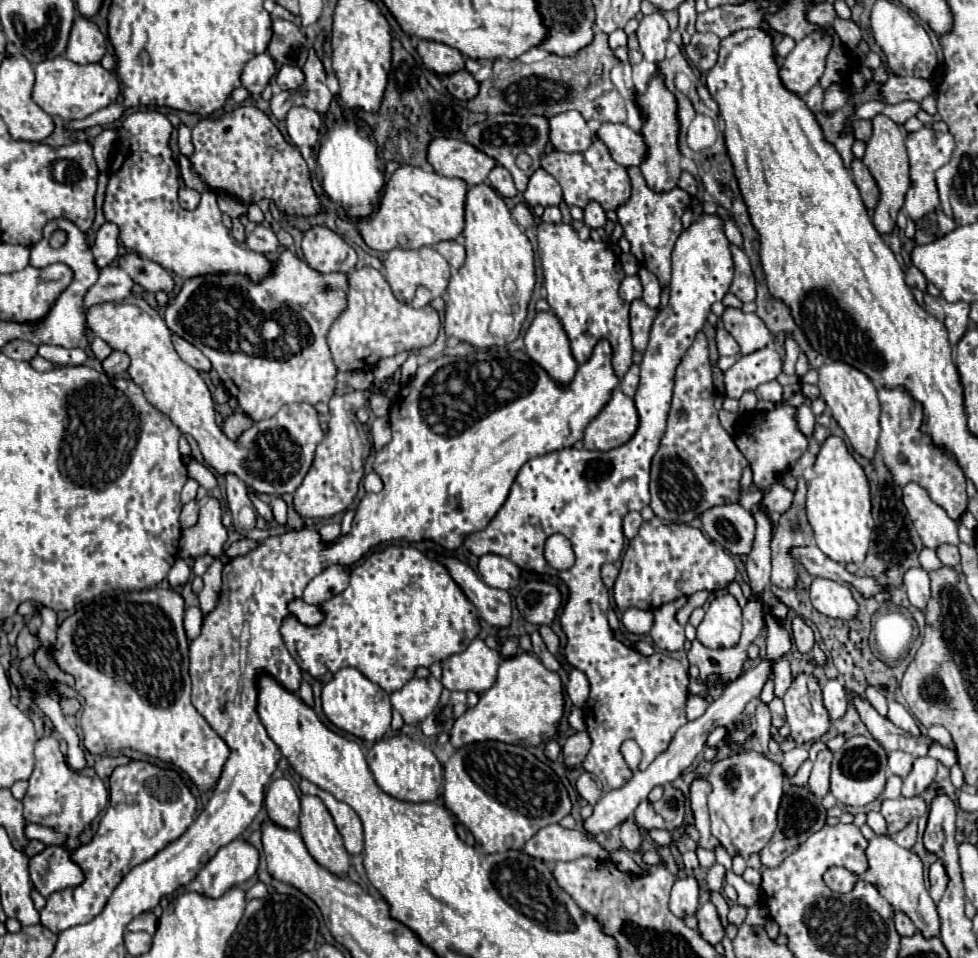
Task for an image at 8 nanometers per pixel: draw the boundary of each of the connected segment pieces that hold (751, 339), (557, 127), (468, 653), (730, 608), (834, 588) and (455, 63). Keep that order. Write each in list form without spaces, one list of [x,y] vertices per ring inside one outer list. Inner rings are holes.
[[[725,308],[721,324],[737,340],[741,354],[755,352],[773,340],[767,326],[757,318],[757,314],[745,314],[739,308]]]
[[[577,110],[549,118],[549,140],[561,152],[583,152],[591,144],[593,132]]]
[[[475,638],[463,652],[441,662],[441,684],[447,690],[473,690],[481,694],[493,686],[499,664],[501,654],[491,650],[481,638]]]
[[[731,594],[715,596],[705,612],[703,622],[697,626],[697,640],[707,648],[721,648],[721,646],[737,646],[741,636],[741,608]]]
[[[813,578],[811,604],[829,618],[849,620],[857,614],[857,604],[851,596],[849,586],[827,578]]]
[[[421,40],[417,46],[417,52],[419,52],[425,68],[439,74],[439,76],[453,74],[453,72],[465,68],[463,54],[457,48],[441,44],[441,42]]]

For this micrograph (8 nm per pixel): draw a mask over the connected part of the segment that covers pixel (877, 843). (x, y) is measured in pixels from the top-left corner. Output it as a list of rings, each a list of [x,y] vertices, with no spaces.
[[[875,836],[869,840],[867,846],[867,862],[869,868],[865,872],[865,880],[871,882],[879,894],[893,906],[893,910],[905,912],[913,924],[923,932],[923,936],[939,936],[939,918],[935,910],[935,902],[931,900],[927,888],[925,888],[925,876],[923,876],[923,862],[919,860],[917,854],[911,850],[901,848],[895,844],[893,838],[889,836]]]

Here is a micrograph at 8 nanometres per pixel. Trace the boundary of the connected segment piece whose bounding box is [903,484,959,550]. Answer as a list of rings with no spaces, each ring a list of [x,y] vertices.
[[[907,484],[903,488],[903,504],[919,532],[923,546],[937,550],[937,546],[953,544],[959,546],[957,522],[951,520],[941,506],[931,502],[927,492],[917,484]]]

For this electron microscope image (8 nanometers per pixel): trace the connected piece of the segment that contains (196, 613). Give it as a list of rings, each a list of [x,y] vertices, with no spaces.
[[[189,606],[185,610],[185,632],[187,632],[187,638],[193,640],[199,636],[199,630],[201,630],[201,620],[203,620],[203,612],[195,606]]]

